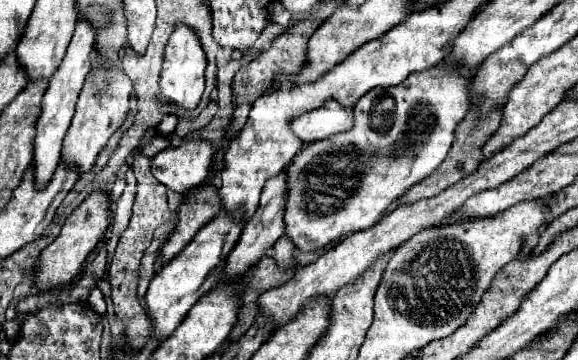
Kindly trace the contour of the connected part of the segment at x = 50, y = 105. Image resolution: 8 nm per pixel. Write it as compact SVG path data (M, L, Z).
M83 20L77 22L75 26L75 34L69 42L67 54L63 58L63 62L59 64L57 72L51 76L49 88L43 94L41 100L41 116L35 122L35 140L33 140L33 176L35 176L35 184L37 188L47 186L47 182L51 182L55 168L59 164L59 152L61 152L61 140L71 124L71 116L75 112L75 104L79 98L79 92L85 84L87 72L91 68L91 50L93 50L93 42L95 42L95 32L91 30L91 26Z

